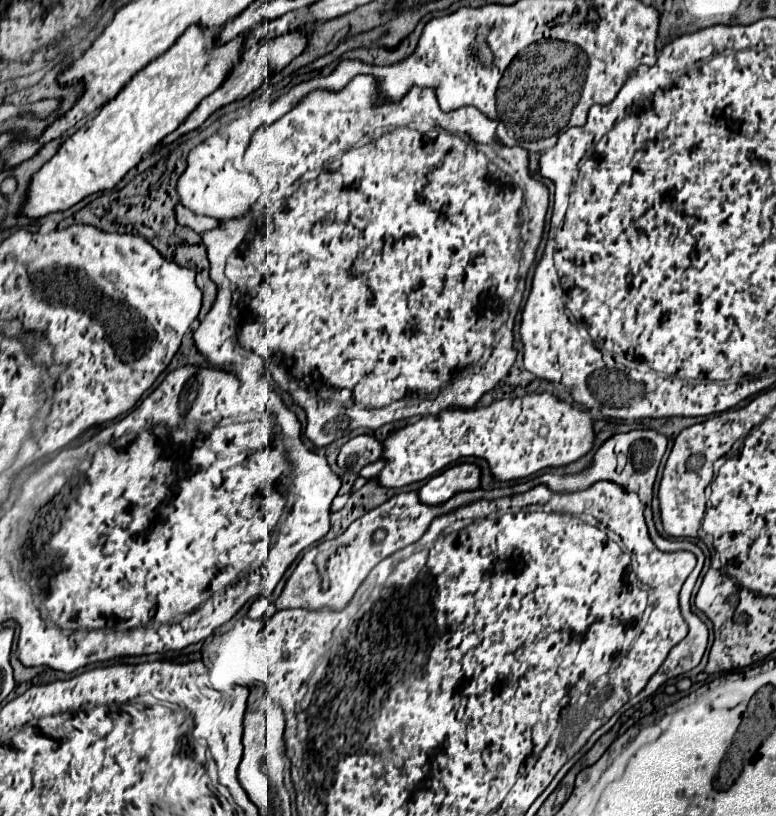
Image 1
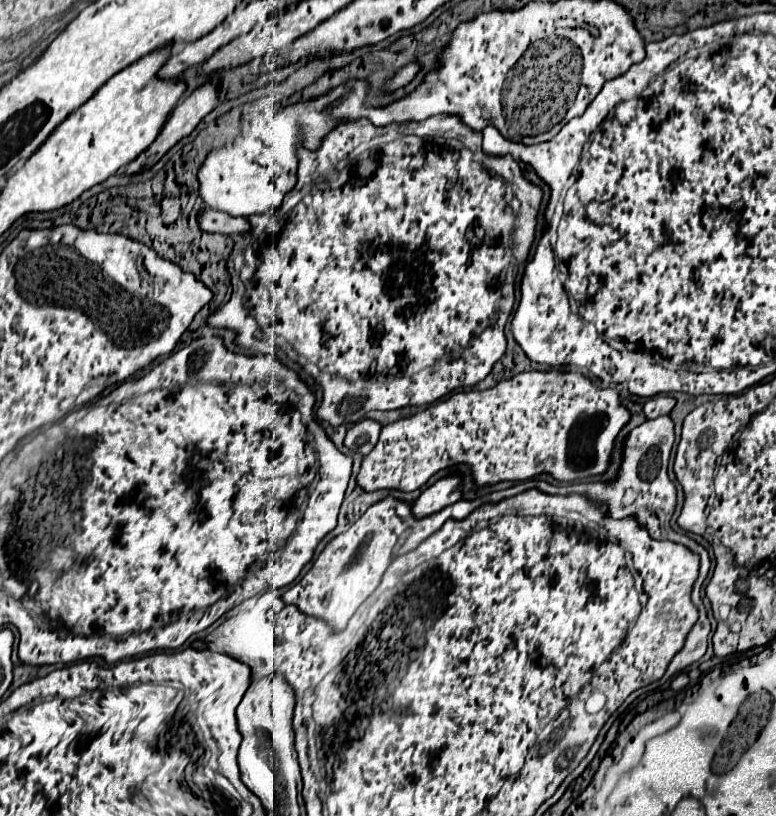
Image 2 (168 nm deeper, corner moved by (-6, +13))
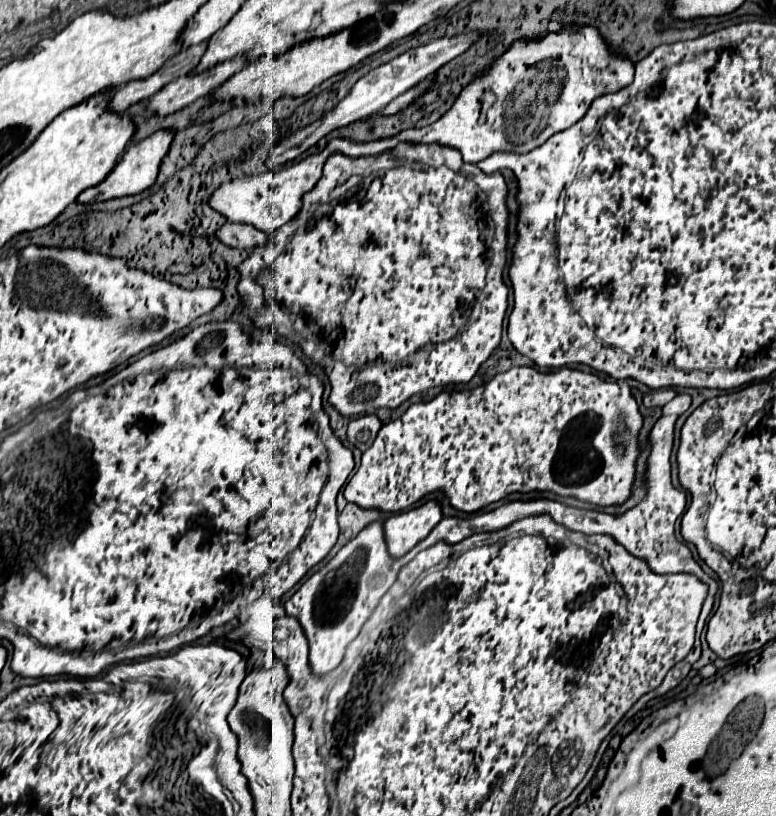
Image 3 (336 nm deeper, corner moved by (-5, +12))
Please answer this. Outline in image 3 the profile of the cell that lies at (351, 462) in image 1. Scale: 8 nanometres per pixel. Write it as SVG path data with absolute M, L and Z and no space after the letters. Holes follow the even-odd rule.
M374 414L360 416L360 418L356 418L356 420L352 420L348 424L348 434L346 434L348 442L354 448L358 448L360 452L366 452L372 446L374 438L376 438L376 434L380 430L380 426L382 424L380 424L380 420Z

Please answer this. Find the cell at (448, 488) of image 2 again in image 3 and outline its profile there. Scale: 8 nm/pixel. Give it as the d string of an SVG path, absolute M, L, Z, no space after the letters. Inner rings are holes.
M428 500L422 506L392 514L384 522L390 554L398 558L404 556L410 548L414 548L420 540L424 540L440 520L442 508L436 500Z

